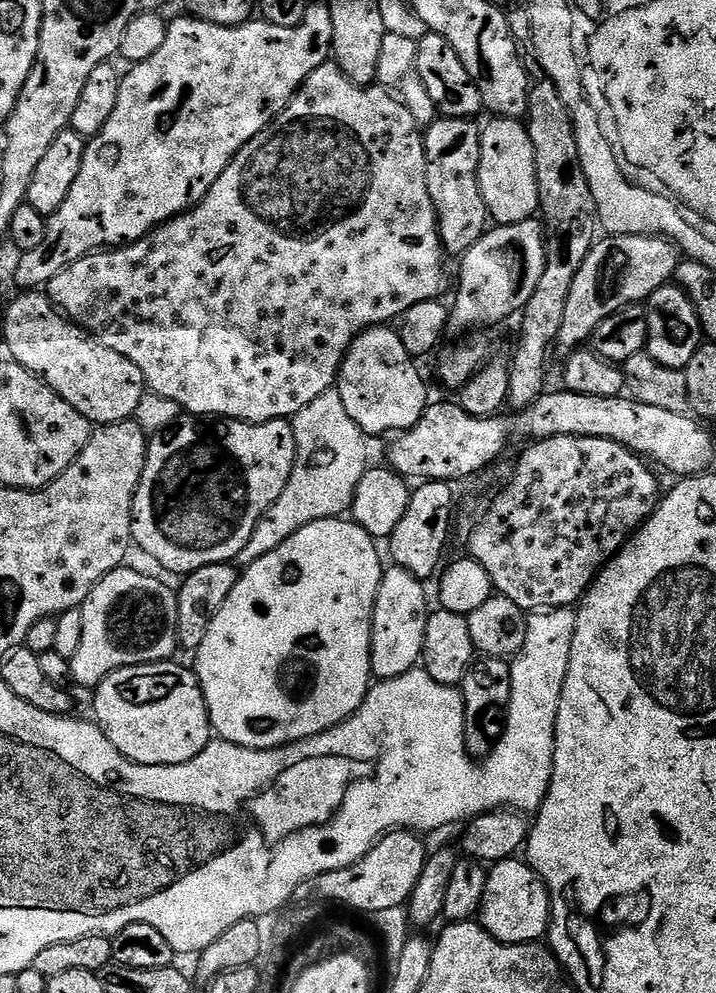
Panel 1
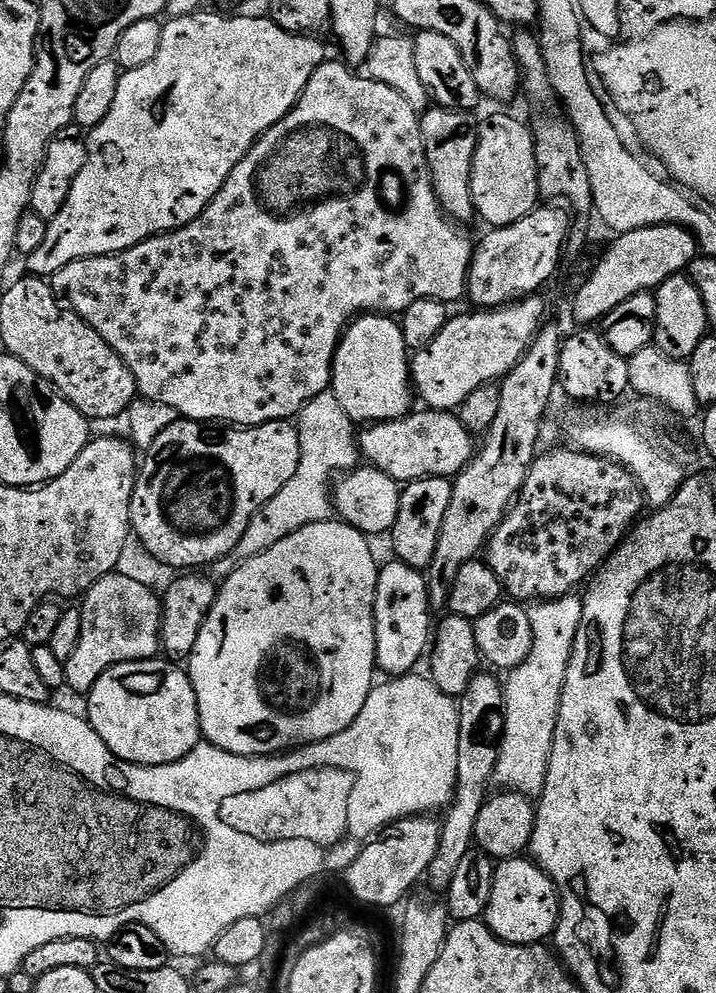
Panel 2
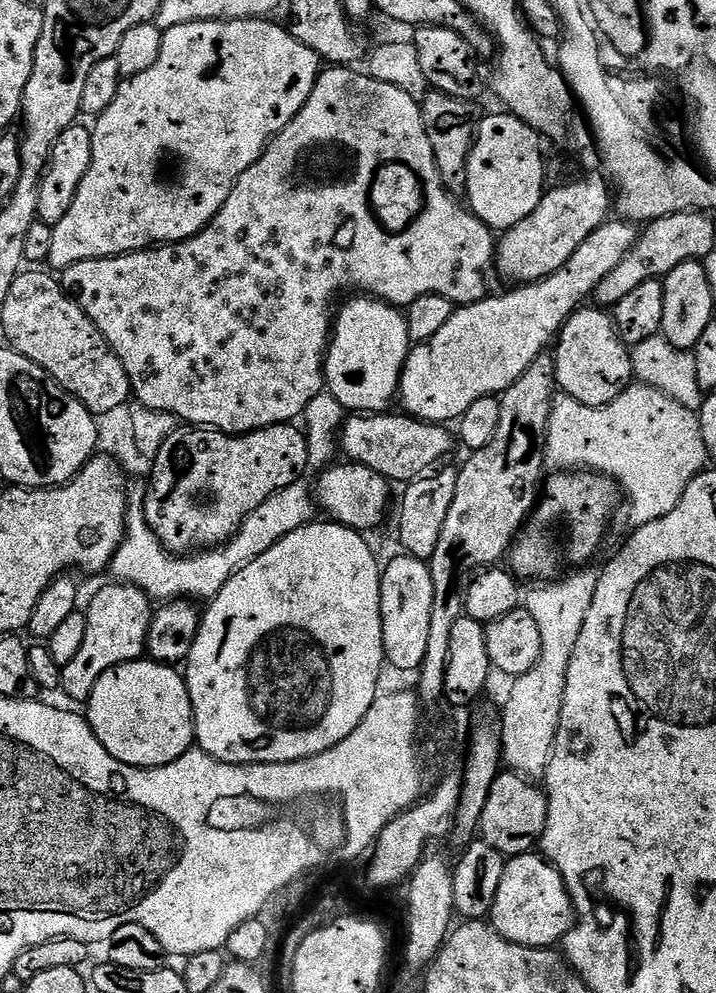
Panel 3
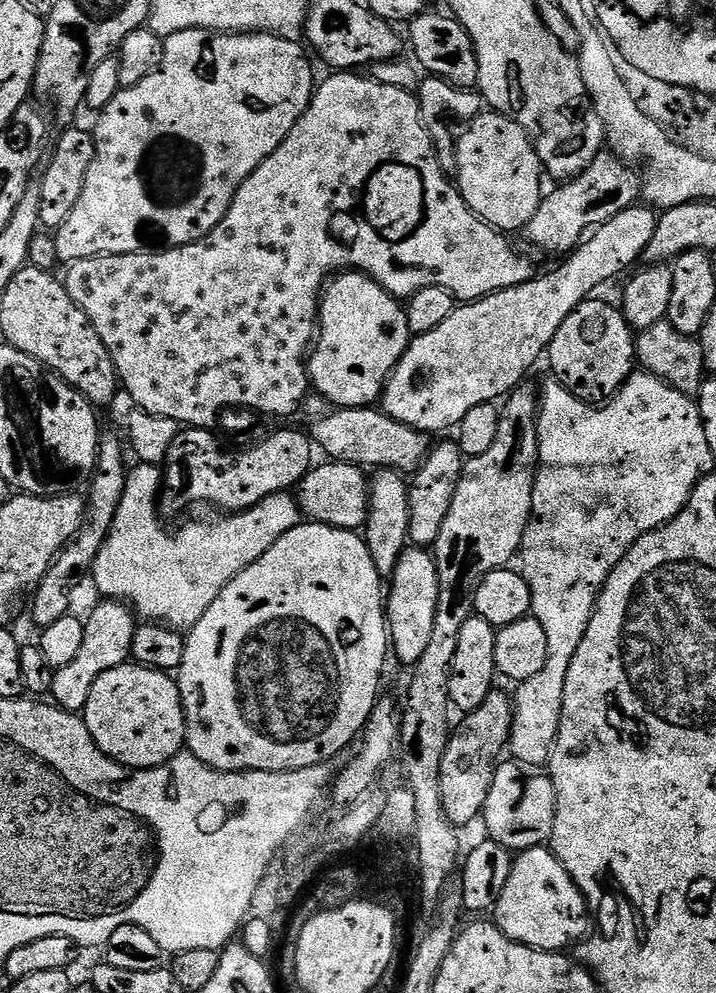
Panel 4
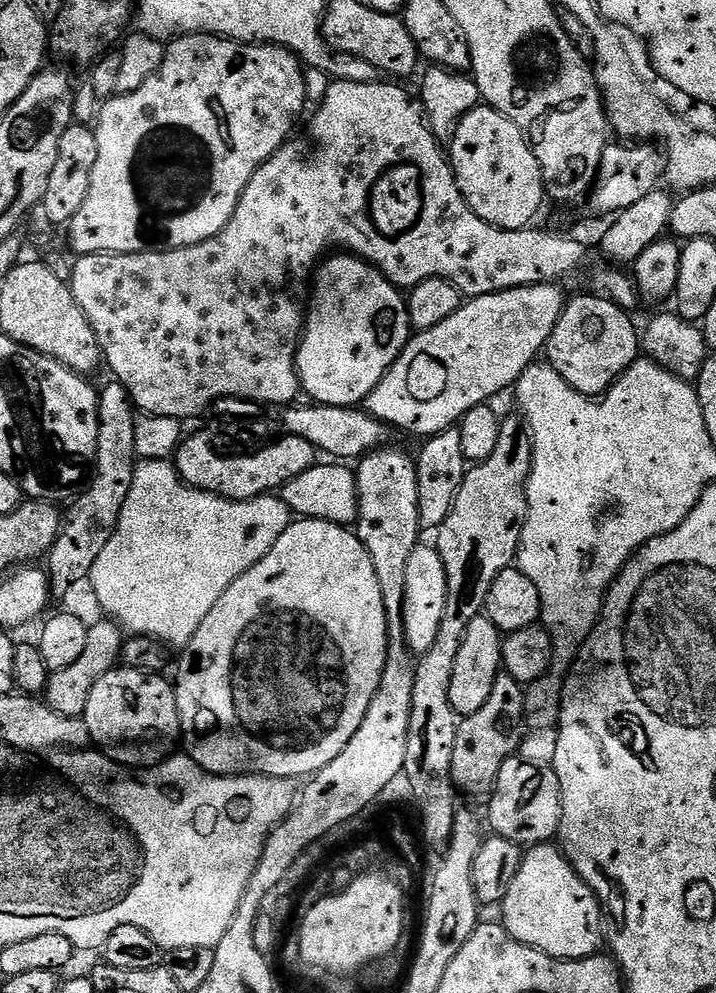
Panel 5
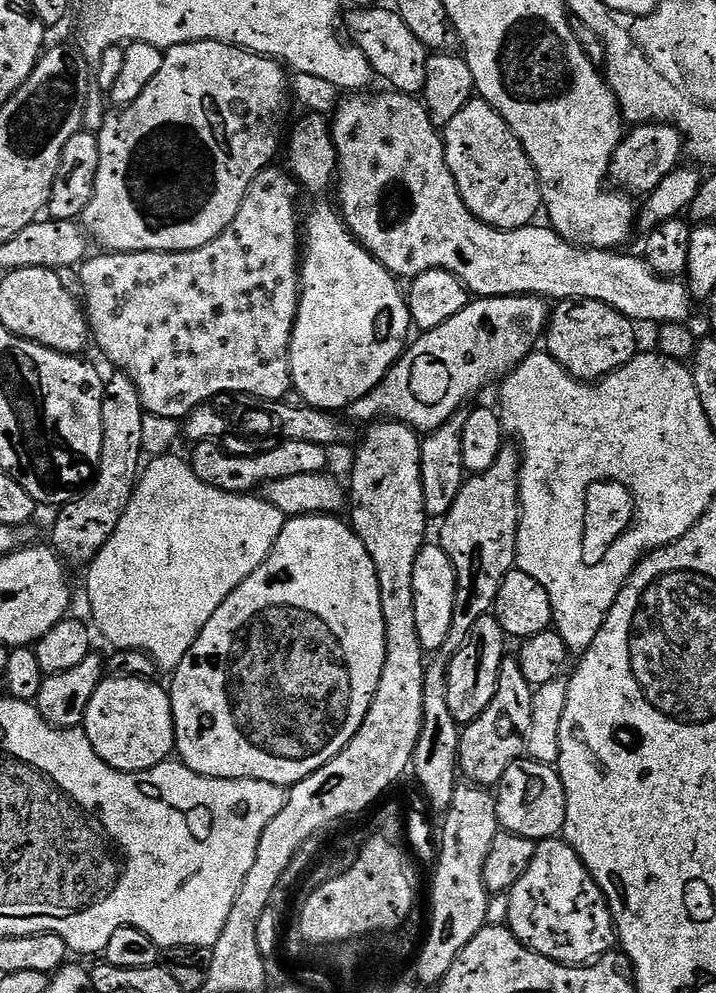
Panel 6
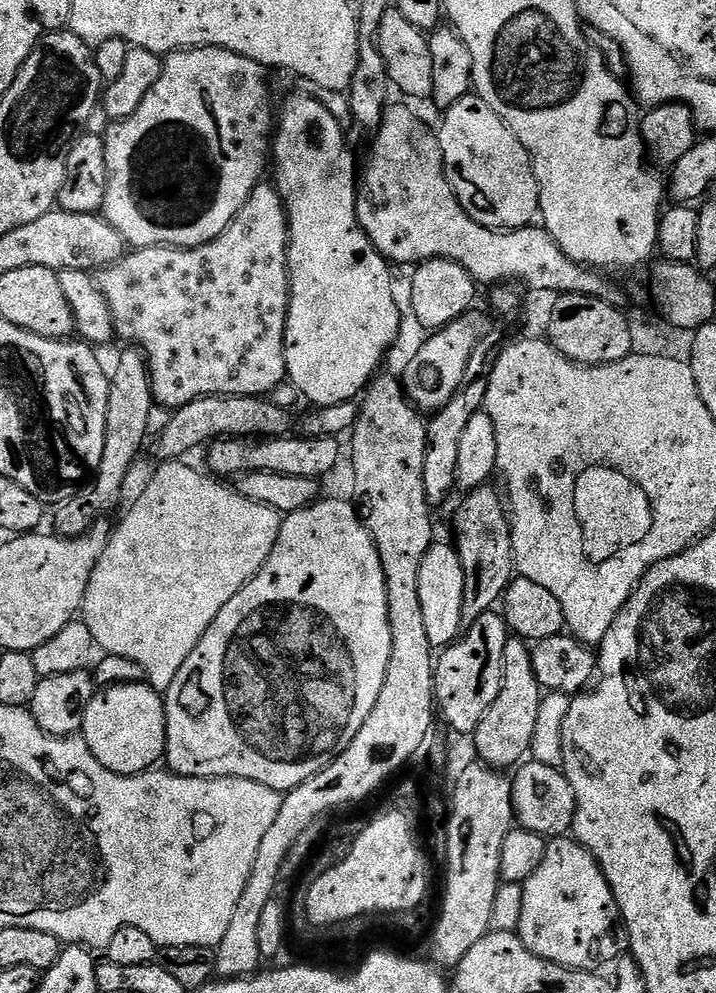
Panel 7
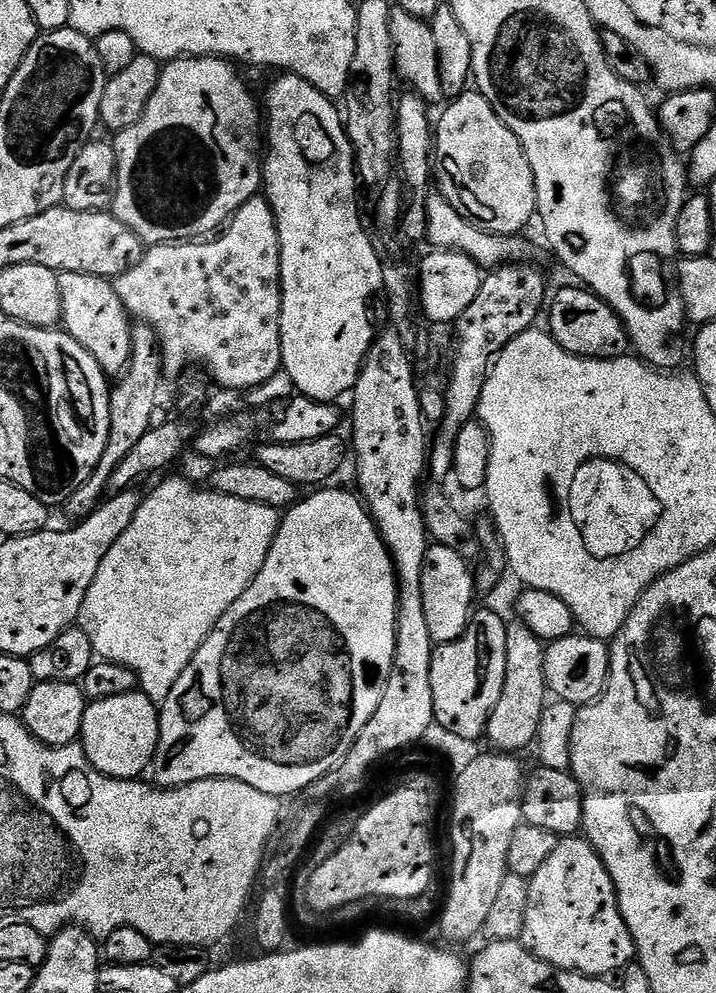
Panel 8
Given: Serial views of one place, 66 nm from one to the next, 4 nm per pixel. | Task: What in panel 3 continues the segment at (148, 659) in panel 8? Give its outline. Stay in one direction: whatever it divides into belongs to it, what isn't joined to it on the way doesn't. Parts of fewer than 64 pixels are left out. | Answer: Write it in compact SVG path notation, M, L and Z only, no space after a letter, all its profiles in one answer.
M297 482L290 488L282 488L275 492L269 500L262 502L262 506L258 506L258 510L251 512L244 520L244 525L228 543L195 554L169 553L160 543L160 539L152 533L144 517L145 493L133 491L128 506L128 529L124 531L124 541L120 543L120 548L111 562L110 572L116 575L113 577L117 581L141 588L156 602L171 602L181 598L210 602L222 590L222 586L226 586L226 582L235 572L266 554L266 550L270 550L270 546L286 538L286 534L294 534L294 530L313 523L314 496L302 485L303 483Z

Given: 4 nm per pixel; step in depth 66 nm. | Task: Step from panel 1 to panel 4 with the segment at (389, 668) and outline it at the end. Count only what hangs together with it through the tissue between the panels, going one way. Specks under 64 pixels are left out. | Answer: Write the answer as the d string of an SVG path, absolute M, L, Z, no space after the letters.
M409 546L398 558L398 566L394 574L390 577L390 583L386 588L386 619L388 622L388 634L390 637L390 648L402 663L407 666L414 666L418 658L426 650L430 642L432 631L434 630L434 616L438 614L438 594L440 593L440 583L438 582L438 566L436 557L427 547Z

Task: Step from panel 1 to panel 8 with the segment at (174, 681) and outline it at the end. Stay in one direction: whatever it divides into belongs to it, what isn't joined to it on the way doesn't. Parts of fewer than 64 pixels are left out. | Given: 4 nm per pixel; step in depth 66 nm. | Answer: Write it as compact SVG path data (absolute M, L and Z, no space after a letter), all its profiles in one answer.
M137 690L130 694L118 694L114 698L91 701L82 718L82 730L78 742L84 747L88 761L102 774L115 780L135 780L143 777L151 769L159 737L160 708L157 701L147 691Z

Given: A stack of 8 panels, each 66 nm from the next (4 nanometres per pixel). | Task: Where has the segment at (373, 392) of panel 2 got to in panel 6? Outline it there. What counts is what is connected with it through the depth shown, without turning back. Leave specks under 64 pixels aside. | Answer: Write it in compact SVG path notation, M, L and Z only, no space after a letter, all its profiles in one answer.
M316 204L308 212L308 217L302 220L302 263L300 266L300 305L296 315L296 324L292 327L292 341L288 351L288 361L292 371L292 386L295 395L300 395L299 399L307 407L321 408L324 412L333 414L344 410L348 405L363 396L370 395L388 375L391 368L397 363L398 359L404 354L406 345L409 343L408 328L413 327L410 318L408 302L402 288L399 288L397 277L386 270L386 266L379 264L362 245L360 241L352 235L348 229L348 223L344 221L343 215L335 207L331 208L328 204Z

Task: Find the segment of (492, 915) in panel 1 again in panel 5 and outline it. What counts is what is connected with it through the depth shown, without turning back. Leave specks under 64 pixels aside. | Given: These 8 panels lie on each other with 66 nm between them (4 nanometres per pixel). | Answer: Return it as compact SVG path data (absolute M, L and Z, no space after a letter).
M555 843L531 845L523 853L518 874L510 882L503 898L503 926L518 942L559 960L584 960L587 956L597 955L601 951L600 943L605 943L606 932L600 925L602 905L600 899L586 886L586 882L574 870L574 866Z

